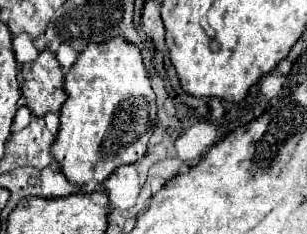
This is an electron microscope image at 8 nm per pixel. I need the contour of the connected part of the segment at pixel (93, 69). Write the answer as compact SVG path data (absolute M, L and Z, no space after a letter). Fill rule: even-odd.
M115 37L101 45L87 45L87 49L83 49L75 65L65 75L65 89L69 99L61 107L61 127L51 145L51 153L61 165L67 181L75 185L85 185L89 181L103 183L117 167L135 163L145 155L149 137L153 135L157 123L157 105L141 51L135 45L123 37Z

